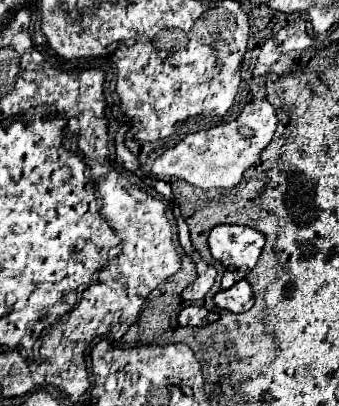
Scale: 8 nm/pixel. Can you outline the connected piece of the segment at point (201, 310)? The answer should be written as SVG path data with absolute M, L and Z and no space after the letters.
M191 304L191 306L181 310L177 322L179 322L179 326L205 326L207 324L207 314L209 314L209 310L205 306Z

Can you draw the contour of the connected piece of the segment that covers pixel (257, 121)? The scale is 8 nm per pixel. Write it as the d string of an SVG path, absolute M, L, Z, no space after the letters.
M259 90L253 94L253 100L245 104L235 122L189 134L175 148L165 150L163 156L153 162L151 174L155 178L167 176L159 180L181 178L197 188L235 188L241 182L245 170L261 158L263 148L275 134L277 122L279 118L275 114L275 108L265 100L265 90Z

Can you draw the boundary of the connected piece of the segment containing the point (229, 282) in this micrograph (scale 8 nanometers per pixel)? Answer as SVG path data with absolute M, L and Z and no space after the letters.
M219 224L211 230L209 248L213 258L225 266L223 288L231 288L235 282L243 280L257 264L261 250L265 246L265 234L247 226Z

